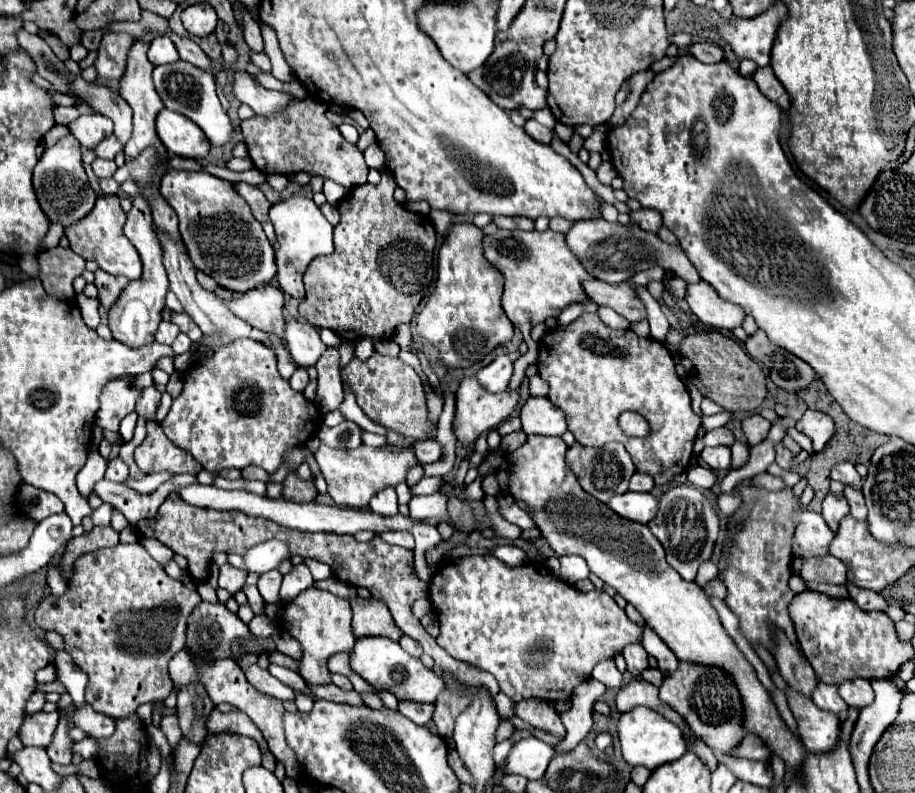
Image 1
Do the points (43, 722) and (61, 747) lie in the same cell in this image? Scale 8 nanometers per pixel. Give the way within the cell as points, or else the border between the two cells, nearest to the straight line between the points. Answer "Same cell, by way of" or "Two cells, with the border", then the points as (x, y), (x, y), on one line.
Two cells, with the border (46, 748), (48, 747), (48, 744), (52, 742), (52, 737), (56, 732), (59, 723), (59, 711)

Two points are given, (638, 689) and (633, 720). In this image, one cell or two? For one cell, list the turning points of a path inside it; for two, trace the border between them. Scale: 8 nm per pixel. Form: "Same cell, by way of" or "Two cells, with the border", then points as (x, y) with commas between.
Two cells, with the border (622, 713), (631, 711), (637, 706), (649, 707), (678, 725), (688, 741)

